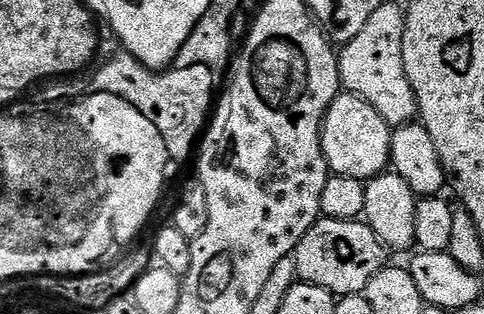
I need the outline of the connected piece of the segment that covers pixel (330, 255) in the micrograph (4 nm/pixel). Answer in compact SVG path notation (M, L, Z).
M319 219L298 242L294 253L296 275L303 283L322 286L339 298L355 292L363 293L364 287L386 266L386 249L374 234L374 230L363 219L326 220Z

